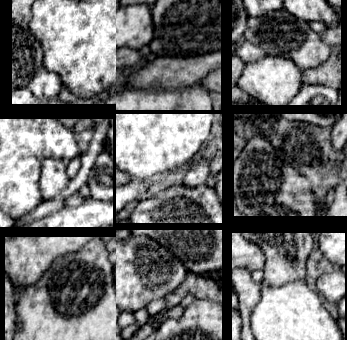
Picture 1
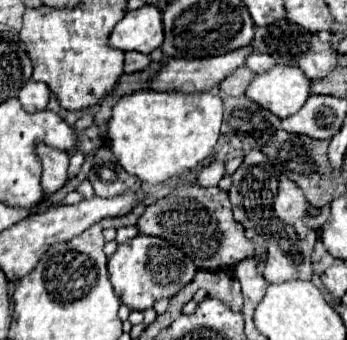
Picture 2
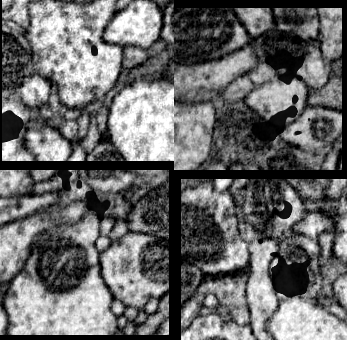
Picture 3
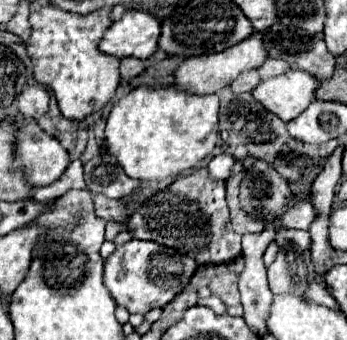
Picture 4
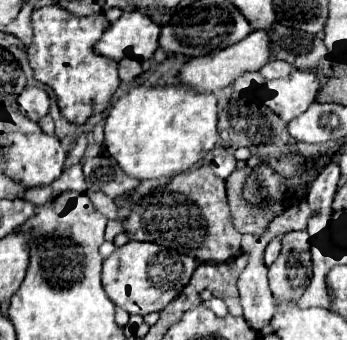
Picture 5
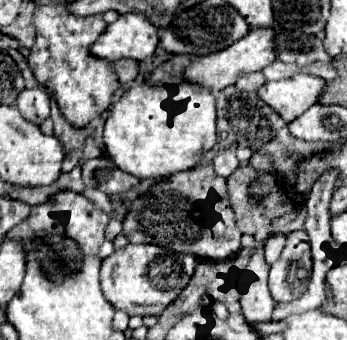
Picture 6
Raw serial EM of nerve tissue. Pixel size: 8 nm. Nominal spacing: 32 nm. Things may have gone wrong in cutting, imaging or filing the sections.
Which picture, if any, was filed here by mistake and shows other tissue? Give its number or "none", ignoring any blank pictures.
none

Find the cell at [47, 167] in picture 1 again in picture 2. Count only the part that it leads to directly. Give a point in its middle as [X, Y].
[55, 175]

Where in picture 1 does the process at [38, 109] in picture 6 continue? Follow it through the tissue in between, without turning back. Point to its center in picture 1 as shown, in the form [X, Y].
[46, 86]

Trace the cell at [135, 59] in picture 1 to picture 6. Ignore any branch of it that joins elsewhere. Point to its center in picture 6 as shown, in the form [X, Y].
[127, 70]

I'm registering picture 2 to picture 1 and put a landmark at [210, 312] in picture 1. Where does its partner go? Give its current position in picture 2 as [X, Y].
[220, 309]

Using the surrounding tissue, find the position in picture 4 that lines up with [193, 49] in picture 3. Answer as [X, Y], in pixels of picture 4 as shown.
[199, 41]

